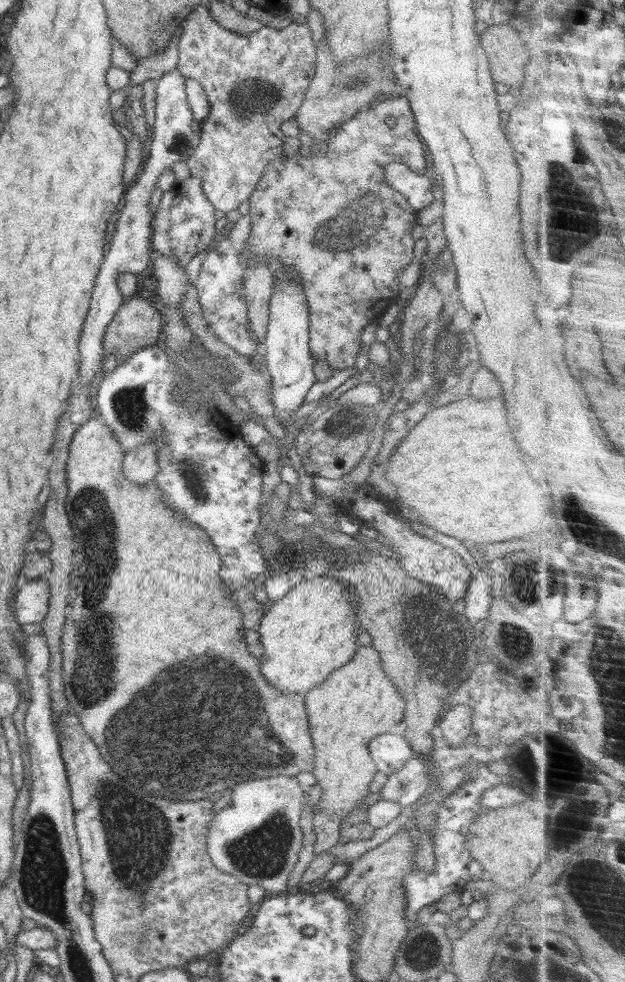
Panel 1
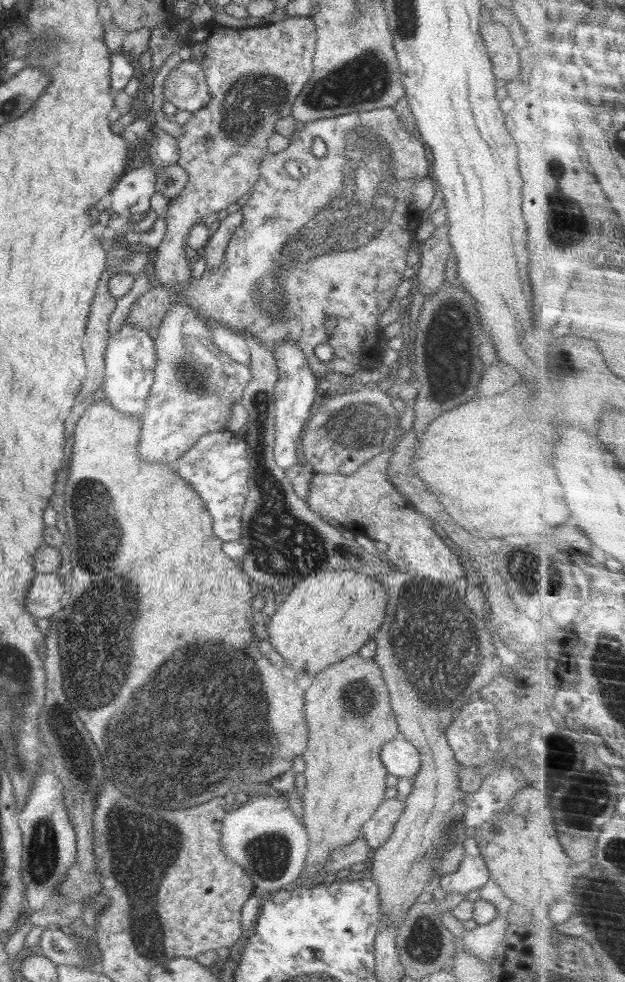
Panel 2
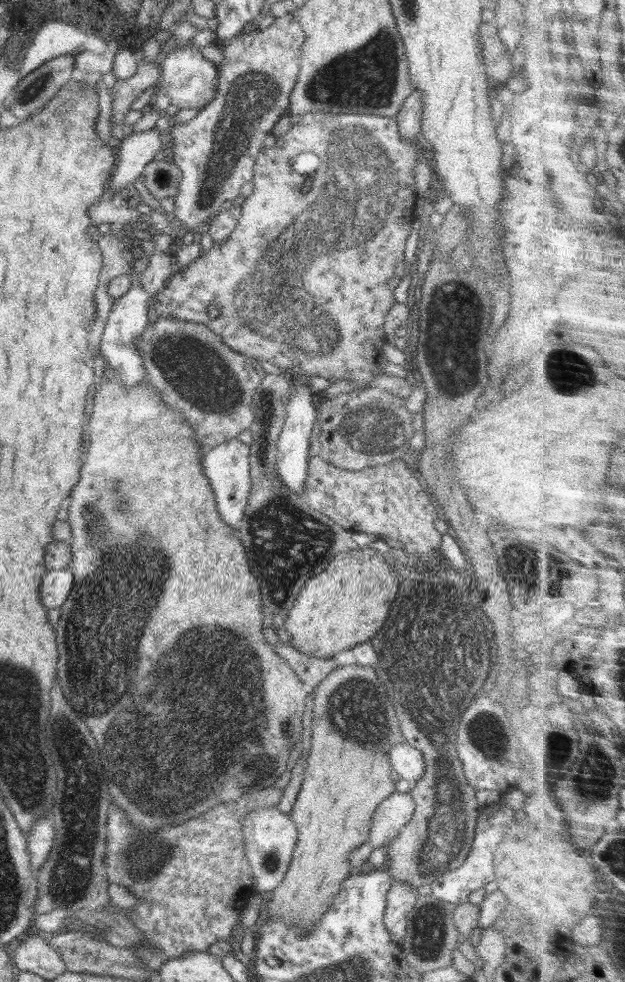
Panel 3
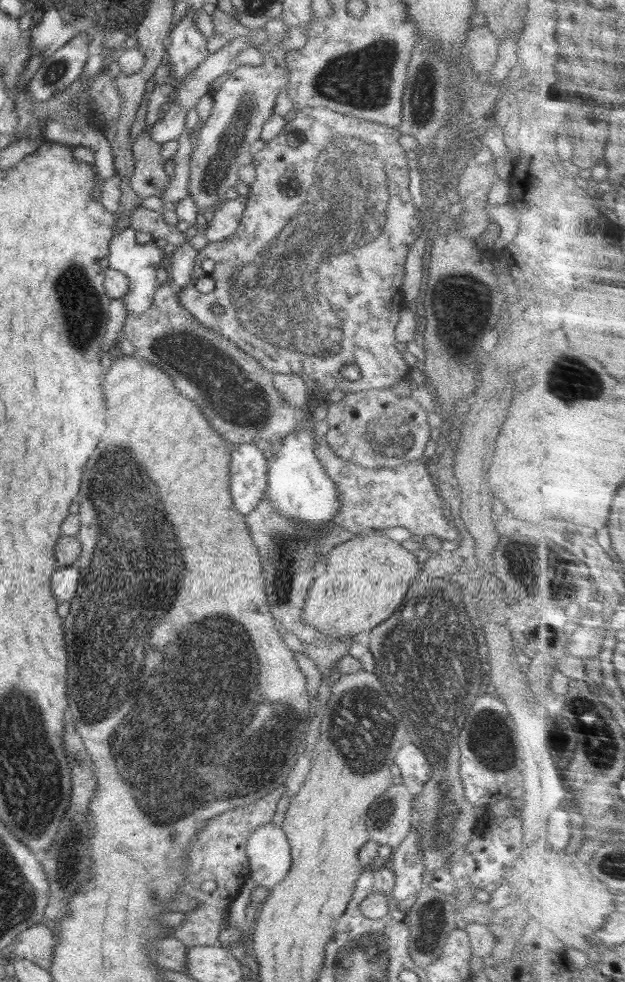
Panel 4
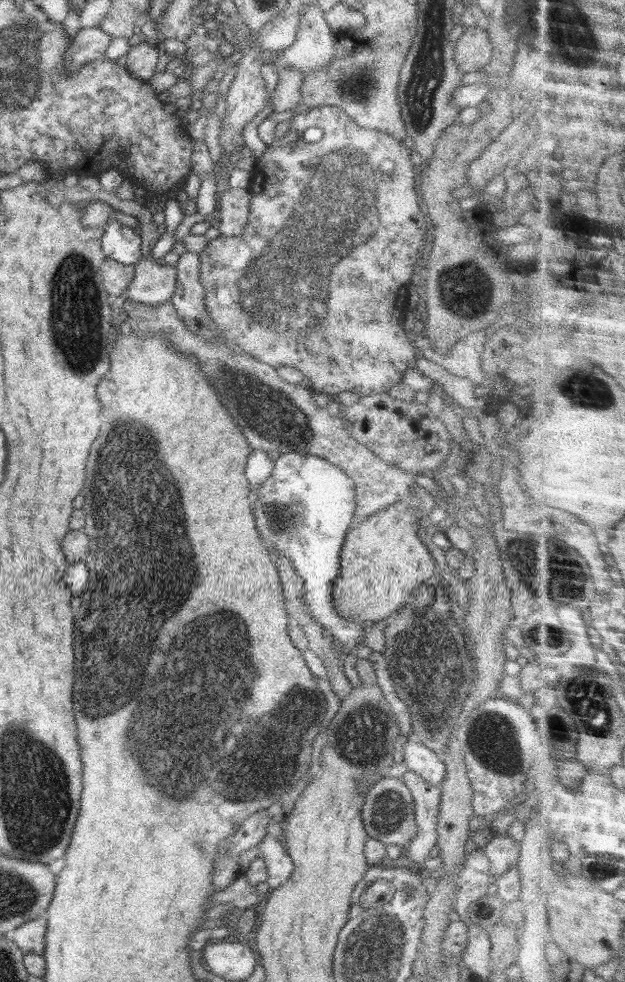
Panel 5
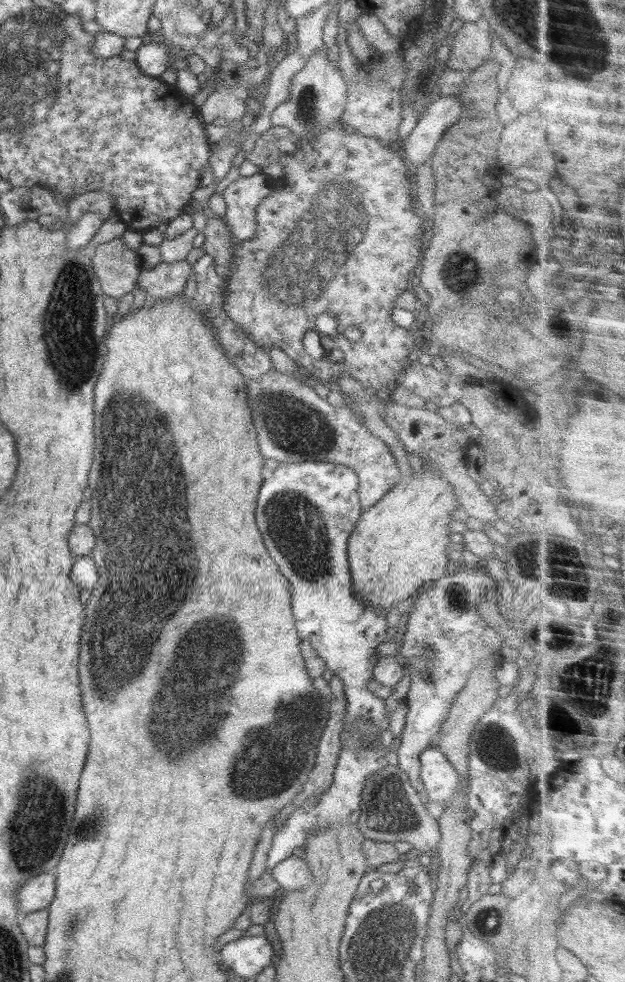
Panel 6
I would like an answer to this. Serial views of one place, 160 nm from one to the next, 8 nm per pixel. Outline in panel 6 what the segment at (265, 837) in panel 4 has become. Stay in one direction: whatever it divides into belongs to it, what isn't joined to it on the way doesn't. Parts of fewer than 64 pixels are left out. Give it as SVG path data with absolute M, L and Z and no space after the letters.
M299 854L282 860L271 872L286 891L305 889L313 879L308 863Z

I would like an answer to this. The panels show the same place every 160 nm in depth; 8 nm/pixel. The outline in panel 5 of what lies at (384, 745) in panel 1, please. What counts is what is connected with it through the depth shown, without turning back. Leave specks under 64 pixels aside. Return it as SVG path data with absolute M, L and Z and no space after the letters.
M411 739L404 744L403 753L403 762L408 770L419 774L430 785L440 787L447 770L441 758L432 753L432 750L426 749L418 740Z

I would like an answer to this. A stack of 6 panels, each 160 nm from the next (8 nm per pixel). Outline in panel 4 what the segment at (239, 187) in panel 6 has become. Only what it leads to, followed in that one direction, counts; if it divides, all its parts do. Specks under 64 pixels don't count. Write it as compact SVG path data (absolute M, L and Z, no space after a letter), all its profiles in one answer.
M239 195L236 199L225 199L215 210L214 216L205 228L205 235L209 242L227 239L240 226L240 221L246 208L247 197Z

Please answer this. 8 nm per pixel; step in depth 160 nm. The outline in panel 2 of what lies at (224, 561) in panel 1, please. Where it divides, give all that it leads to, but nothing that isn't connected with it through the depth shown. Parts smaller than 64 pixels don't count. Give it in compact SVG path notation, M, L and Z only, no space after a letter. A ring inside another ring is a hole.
M124 324L114 337L109 335L107 338L104 358L105 380L99 394L107 398L120 412L130 416L143 416L154 381L156 364L156 349L148 331ZM222 430L202 435L181 457L176 474L191 484L214 520L214 534L223 542L239 541L242 536L242 509L249 493L249 460L247 442L230 431Z

